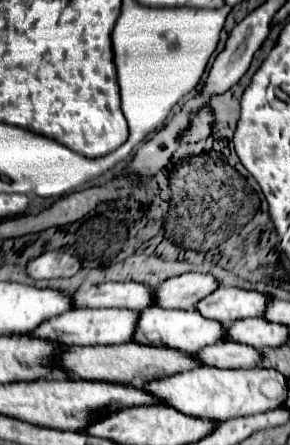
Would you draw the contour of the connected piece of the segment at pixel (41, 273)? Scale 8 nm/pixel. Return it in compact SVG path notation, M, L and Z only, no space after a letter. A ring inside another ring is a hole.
M48 251L28 261L26 275L34 281L40 281L40 279L72 277L78 269L80 269L80 259L76 255L64 251Z

